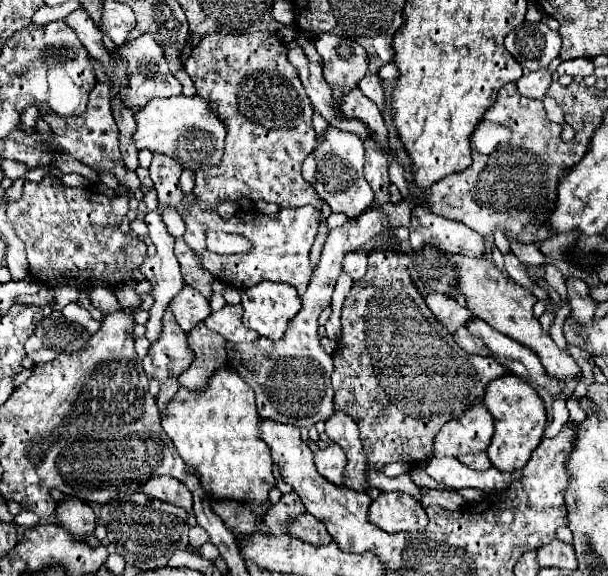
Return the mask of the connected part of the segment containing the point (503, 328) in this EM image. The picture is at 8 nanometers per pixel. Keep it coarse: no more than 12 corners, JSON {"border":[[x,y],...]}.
{"border":[[450,255],[468,309],[534,351],[546,375],[582,379],[546,335],[528,289],[488,255]]}

